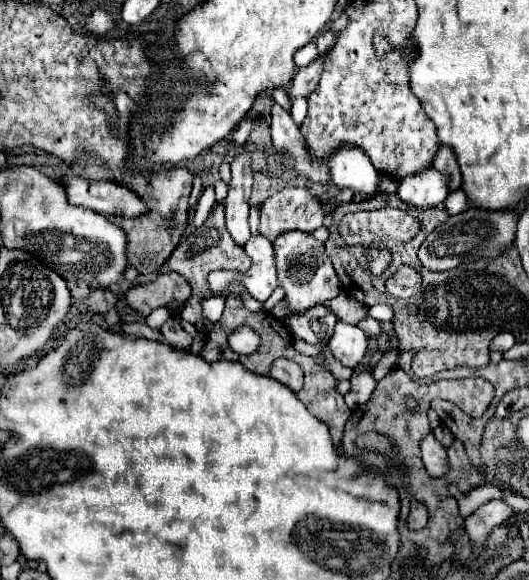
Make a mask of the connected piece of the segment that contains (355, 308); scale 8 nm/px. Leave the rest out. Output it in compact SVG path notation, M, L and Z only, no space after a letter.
M345 292L341 296L331 298L329 302L323 302L323 306L331 308L339 316L339 320L351 322L351 324L357 324L359 320L363 320L367 316L367 306L361 304L361 302L357 302L351 296L347 296Z

